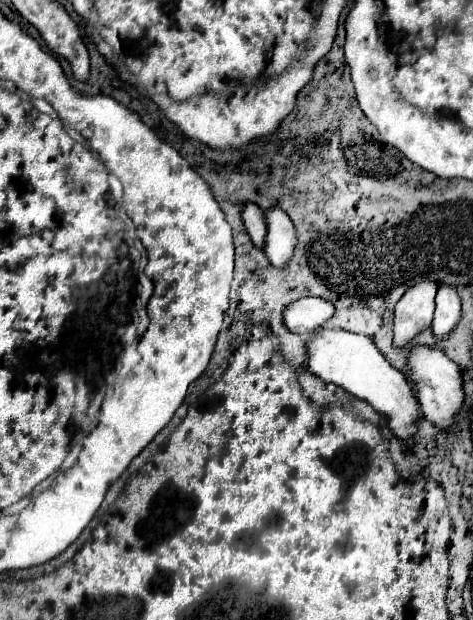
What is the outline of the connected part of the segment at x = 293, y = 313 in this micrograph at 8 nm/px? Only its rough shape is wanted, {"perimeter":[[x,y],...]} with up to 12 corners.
{"perimeter":[[301,298],[283,312],[285,326],[303,336],[331,326],[335,306]]}

